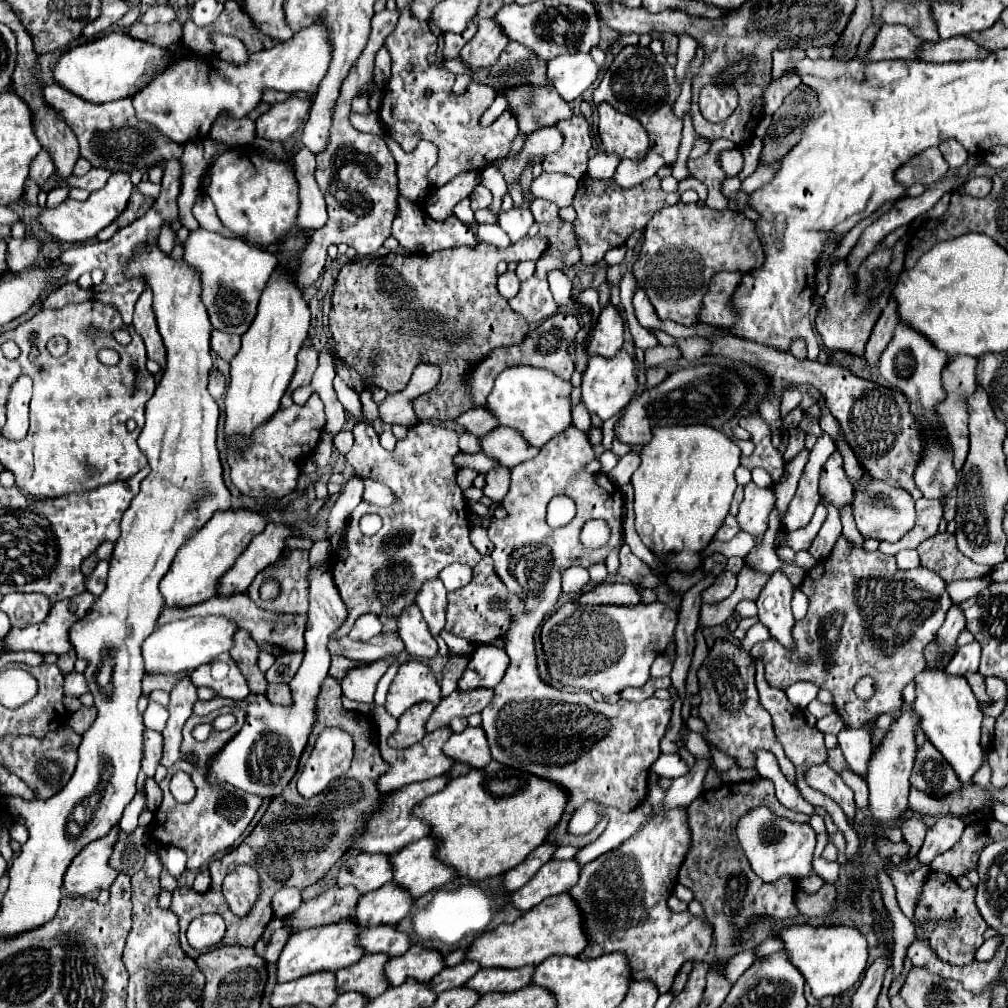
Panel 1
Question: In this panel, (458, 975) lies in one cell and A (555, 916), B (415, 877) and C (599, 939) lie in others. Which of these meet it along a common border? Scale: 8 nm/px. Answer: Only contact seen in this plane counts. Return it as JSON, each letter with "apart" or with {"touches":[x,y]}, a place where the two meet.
{"A":{"touches":[474,961]},"B":"apart","C":"apart"}

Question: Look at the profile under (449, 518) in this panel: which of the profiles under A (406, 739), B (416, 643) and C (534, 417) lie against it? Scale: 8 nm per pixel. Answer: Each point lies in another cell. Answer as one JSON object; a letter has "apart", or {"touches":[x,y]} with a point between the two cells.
{"A":"apart","B":{"touches":[403,609]},"C":"apart"}

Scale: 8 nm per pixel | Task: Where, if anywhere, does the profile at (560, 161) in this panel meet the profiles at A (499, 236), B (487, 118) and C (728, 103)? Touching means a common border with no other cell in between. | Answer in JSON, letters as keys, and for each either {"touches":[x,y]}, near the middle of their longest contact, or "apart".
{"A":"apart","B":"apart","C":"apart"}

